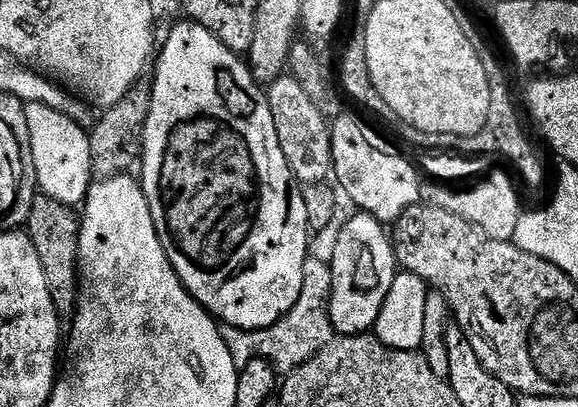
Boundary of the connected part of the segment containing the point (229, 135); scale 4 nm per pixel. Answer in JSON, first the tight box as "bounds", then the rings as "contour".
{"bounds":[138,21,310,330],"contour":[[[180,21],[163,43],[164,48],[160,47],[158,51],[160,60],[156,63],[156,80],[151,80],[150,83],[152,100],[148,106],[142,154],[138,160],[138,179],[150,205],[150,217],[154,217],[154,229],[182,285],[192,298],[197,299],[208,310],[209,315],[221,324],[228,324],[240,330],[262,330],[278,322],[298,301],[303,289],[303,263],[309,259],[310,240],[303,197],[294,186],[286,153],[282,153],[282,145],[278,145],[278,129],[274,129],[274,113],[270,113],[270,101],[265,88],[252,76],[251,66],[237,52],[226,49],[226,45],[222,45],[222,41],[218,41],[218,37],[210,33],[210,29],[191,21]]]}

